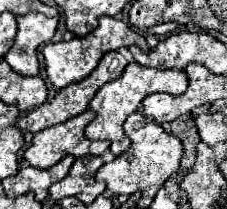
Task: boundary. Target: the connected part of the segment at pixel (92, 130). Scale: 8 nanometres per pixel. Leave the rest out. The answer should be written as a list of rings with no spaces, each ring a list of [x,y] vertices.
[[[131,62],[125,68],[125,72],[121,74],[121,78],[103,86],[95,94],[95,98],[89,102],[89,108],[97,114],[97,118],[93,118],[87,124],[85,136],[89,140],[111,140],[111,152],[115,156],[123,156],[131,146],[129,138],[123,132],[123,122],[127,120],[129,114],[133,114],[139,108],[143,98],[149,96],[149,94],[155,94],[155,92],[165,92],[165,94],[179,96],[185,90],[187,90],[187,74],[183,70],[155,70],[155,68],[143,68],[135,62]]]

